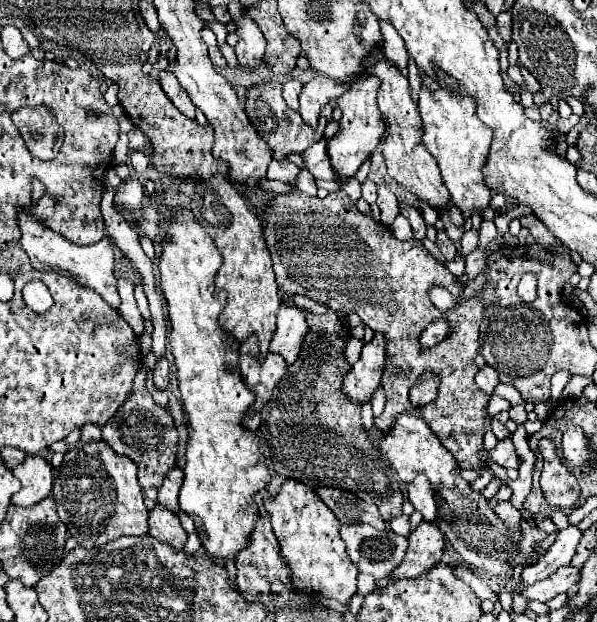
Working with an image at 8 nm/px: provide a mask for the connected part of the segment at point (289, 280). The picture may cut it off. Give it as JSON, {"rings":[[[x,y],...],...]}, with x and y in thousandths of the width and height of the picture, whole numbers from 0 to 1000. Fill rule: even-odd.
{"rings":[[[409,304],[405,310],[429,339],[446,342],[436,346],[442,384],[456,410],[466,458],[476,471],[513,474],[536,487],[583,481],[583,500],[596,500],[620,529],[647,539],[640,622],[650,645],[643,664],[626,677],[630,690],[650,696],[660,686],[663,664],[690,664],[714,677],[771,751],[804,757],[807,751],[797,728],[807,722],[811,667],[821,638],[794,616],[801,596],[794,574],[801,568],[801,526],[811,497],[827,481],[824,461],[814,461],[804,477],[777,481],[767,449],[730,420],[704,387],[667,387],[650,365],[593,336],[573,304],[553,310],[546,320],[516,317],[506,307],[456,310],[442,304]],[[563,436],[583,436],[583,442]],[[576,445],[583,445],[583,458]],[[724,461],[744,461],[760,474],[764,490],[757,500],[744,503],[724,490],[717,477]],[[730,513],[750,513],[757,535],[740,551],[710,561],[704,555],[704,532]],[[710,596],[734,600],[734,638],[710,654],[690,654],[683,629]]]}

